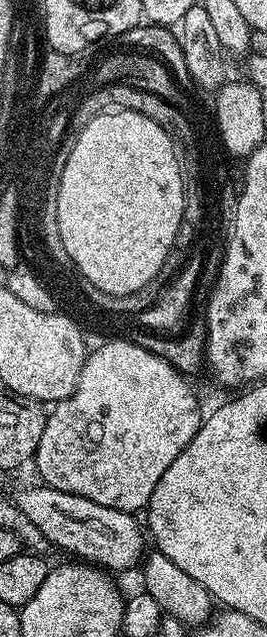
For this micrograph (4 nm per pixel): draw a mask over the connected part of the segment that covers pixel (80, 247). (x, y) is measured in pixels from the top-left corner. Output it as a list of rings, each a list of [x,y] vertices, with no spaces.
[[[104,113],[88,125],[80,134],[73,136],[74,144],[66,155],[66,164],[61,164],[61,175],[59,177],[58,196],[56,197],[56,217],[59,221],[60,241],[67,250],[68,257],[75,263],[76,268],[91,282],[96,289],[104,293],[122,295],[136,293],[141,286],[148,285],[156,277],[164,265],[168,253],[174,247],[178,231],[184,225],[183,215],[185,213],[184,185],[178,182],[178,167],[174,167],[174,155],[170,155],[170,143],[166,143],[160,125],[156,121],[148,121],[148,117],[140,117],[140,113]]]

